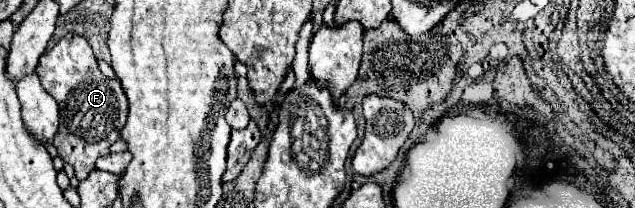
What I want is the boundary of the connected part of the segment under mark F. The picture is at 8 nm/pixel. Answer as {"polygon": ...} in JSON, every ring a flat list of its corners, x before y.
{"polygon":[[77,32,65,34,51,52,47,50,39,58,39,78,43,88,59,104,61,124,53,138,53,144,63,162,75,168,77,180,95,170,95,160,109,154,109,146,119,140,119,128,127,120,127,96,115,78,107,78,97,68,97,60,89,42]]}

